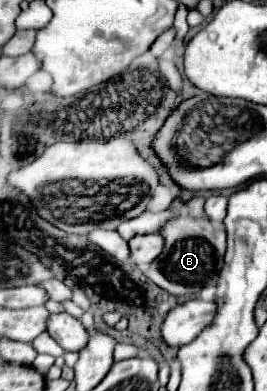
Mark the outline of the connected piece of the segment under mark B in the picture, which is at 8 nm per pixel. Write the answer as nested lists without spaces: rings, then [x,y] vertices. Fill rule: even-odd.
[[[172,218],[160,228],[164,238],[162,254],[144,270],[144,276],[172,296],[192,296],[206,286],[216,284],[216,274],[222,266],[222,254],[226,252],[226,232],[216,228],[206,218]]]

